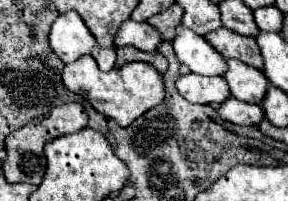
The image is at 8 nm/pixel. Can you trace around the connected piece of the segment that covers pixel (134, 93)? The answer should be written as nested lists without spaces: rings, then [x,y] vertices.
[[[82,56],[76,62],[64,66],[62,80],[68,90],[86,98],[100,114],[114,118],[120,126],[130,126],[138,116],[158,106],[166,94],[162,74],[146,62],[130,62],[120,68],[102,72],[92,56]]]

